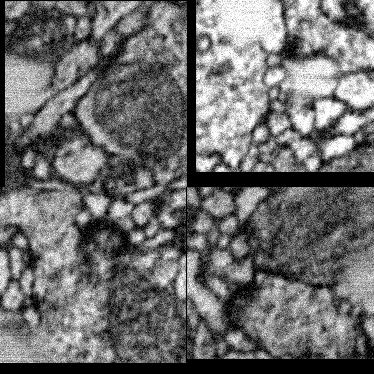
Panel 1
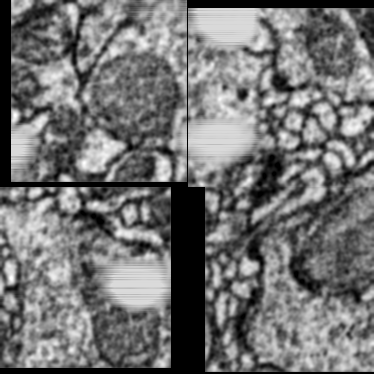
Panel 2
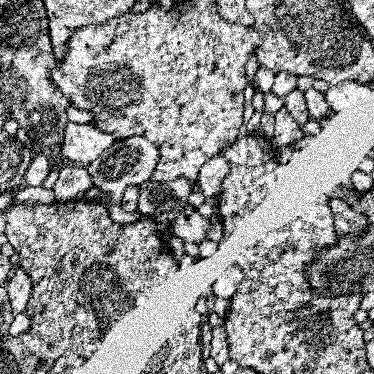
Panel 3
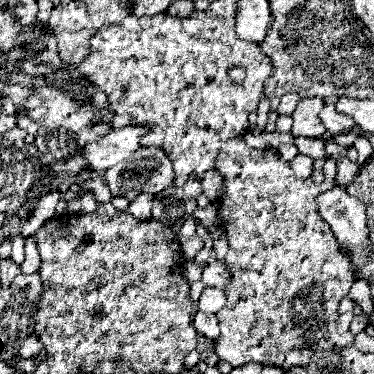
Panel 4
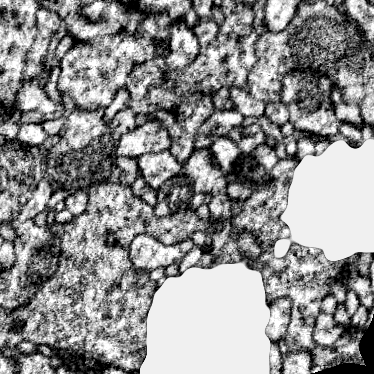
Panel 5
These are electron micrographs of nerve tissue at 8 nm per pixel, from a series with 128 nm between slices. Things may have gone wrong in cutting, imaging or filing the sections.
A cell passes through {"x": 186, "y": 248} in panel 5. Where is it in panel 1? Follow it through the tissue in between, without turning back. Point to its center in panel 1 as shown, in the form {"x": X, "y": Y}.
{"x": 221, "y": 204}

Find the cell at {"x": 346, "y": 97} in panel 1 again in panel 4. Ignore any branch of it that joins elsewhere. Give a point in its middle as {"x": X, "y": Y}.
{"x": 372, "y": 117}

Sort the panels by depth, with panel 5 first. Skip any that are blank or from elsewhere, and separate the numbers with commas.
5, 4, 3, 2, 1

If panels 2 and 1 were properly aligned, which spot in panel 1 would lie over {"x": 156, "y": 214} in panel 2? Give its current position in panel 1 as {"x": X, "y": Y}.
{"x": 171, "y": 209}

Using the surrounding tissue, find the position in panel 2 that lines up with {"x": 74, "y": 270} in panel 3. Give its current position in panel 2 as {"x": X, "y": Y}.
{"x": 74, "y": 280}

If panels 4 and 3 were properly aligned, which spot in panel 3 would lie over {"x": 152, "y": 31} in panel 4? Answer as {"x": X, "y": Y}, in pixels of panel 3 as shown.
{"x": 150, "y": 28}

